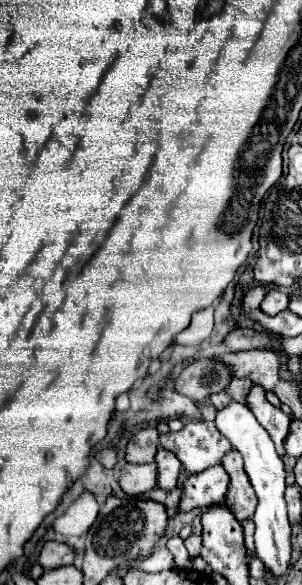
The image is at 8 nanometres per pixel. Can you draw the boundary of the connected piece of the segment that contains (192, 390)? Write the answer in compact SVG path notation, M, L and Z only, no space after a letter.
M197 358L189 362L175 378L175 390L195 402L205 402L211 394L223 392L233 378L233 372L217 358Z

